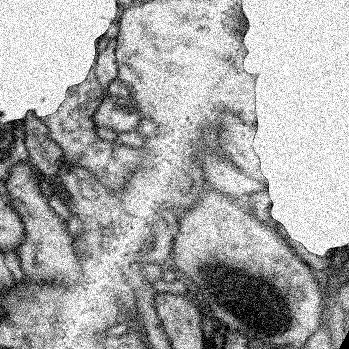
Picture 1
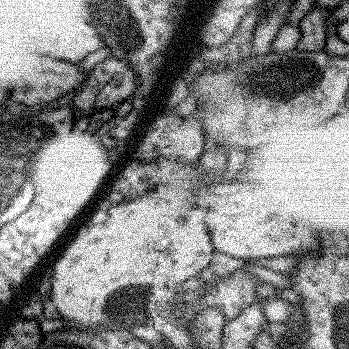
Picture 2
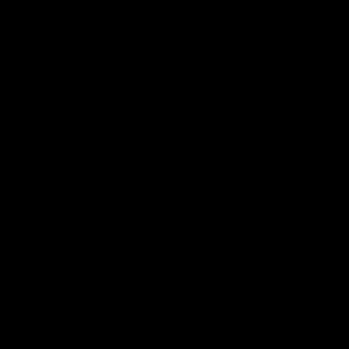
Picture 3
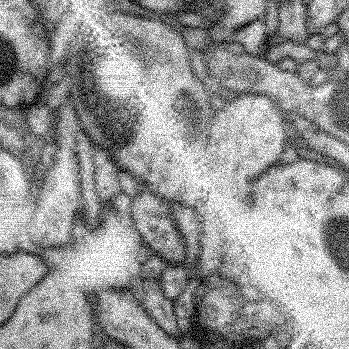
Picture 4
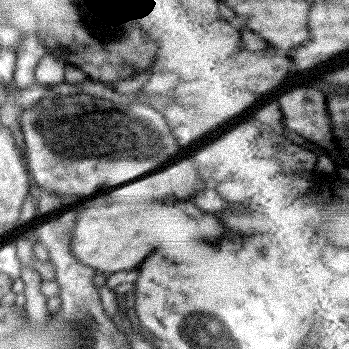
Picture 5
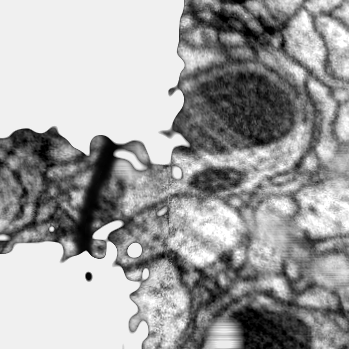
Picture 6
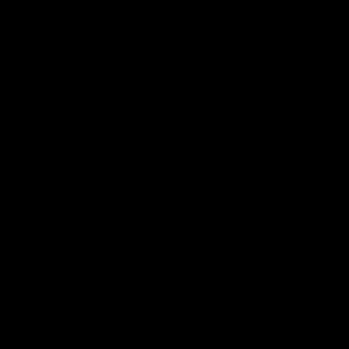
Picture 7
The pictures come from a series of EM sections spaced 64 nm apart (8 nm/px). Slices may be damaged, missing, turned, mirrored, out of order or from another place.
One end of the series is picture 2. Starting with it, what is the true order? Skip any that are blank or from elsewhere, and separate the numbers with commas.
2, 1, 5, 4, 6

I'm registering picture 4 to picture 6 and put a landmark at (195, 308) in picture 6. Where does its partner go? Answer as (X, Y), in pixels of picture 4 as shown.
(319, 157)

